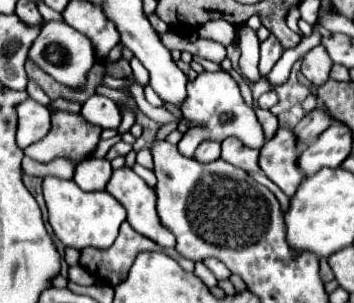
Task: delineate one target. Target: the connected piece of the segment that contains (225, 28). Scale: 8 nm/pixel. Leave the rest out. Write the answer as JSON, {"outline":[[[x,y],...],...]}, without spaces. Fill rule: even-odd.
{"outline":[[[216,19],[216,21],[208,21],[206,25],[202,25],[198,29],[198,37],[200,39],[210,39],[210,41],[216,41],[216,43],[222,43],[222,45],[230,45],[232,39],[234,39],[234,33],[236,33],[236,27],[222,21],[222,19]]]}

